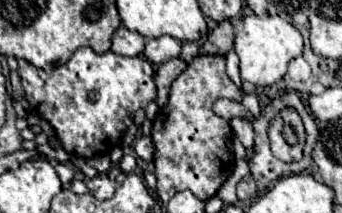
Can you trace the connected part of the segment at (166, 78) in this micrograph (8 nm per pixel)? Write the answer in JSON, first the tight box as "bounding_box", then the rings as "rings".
{"bounding_box":[156,58,186,108],"rings":[[[172,58],[168,62],[164,62],[158,70],[156,70],[156,86],[158,86],[158,96],[156,96],[156,104],[160,108],[164,108],[168,104],[168,90],[170,84],[186,70],[186,62],[182,58]]]}

